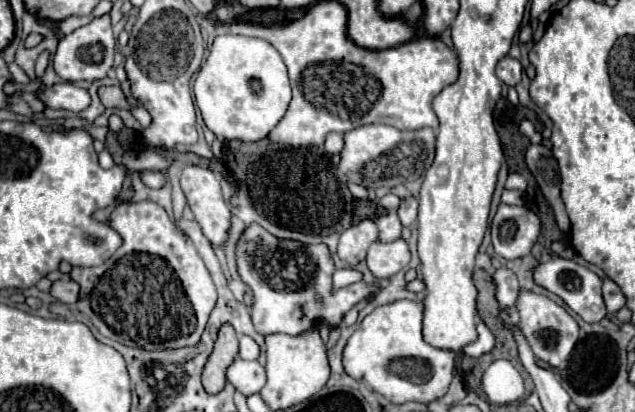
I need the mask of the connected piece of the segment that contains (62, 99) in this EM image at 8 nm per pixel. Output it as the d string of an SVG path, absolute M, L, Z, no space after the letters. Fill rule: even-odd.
M59 82L55 86L41 86L37 90L37 98L47 106L47 108L63 108L69 112L81 112L91 104L89 92L85 88L79 88L69 82Z

